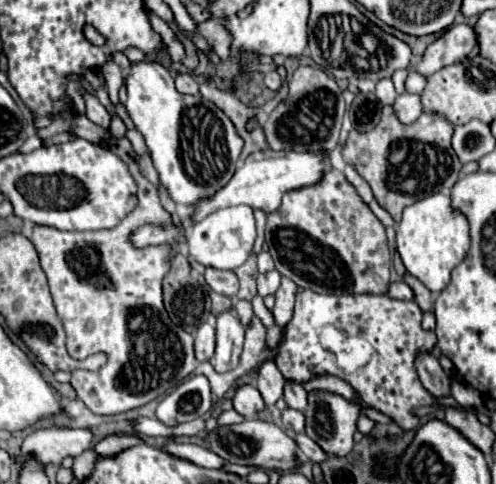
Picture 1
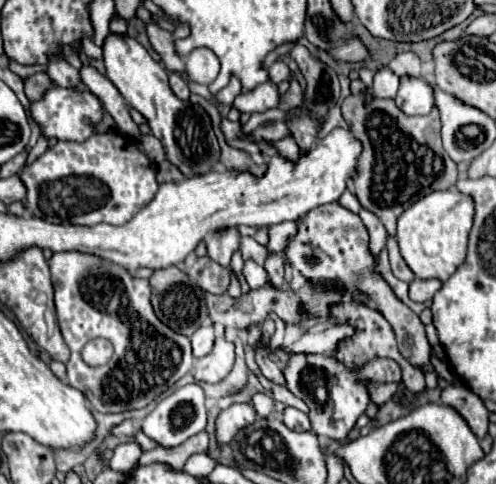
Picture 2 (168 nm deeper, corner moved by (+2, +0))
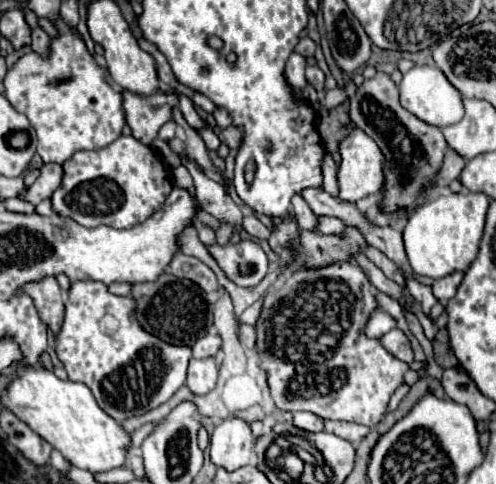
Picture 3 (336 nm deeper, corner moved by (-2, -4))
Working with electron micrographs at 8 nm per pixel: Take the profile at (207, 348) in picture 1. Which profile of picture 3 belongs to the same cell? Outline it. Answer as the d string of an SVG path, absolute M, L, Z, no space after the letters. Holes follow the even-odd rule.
M210 333L210 335L202 337L202 339L198 339L198 343L192 347L192 351L194 351L194 357L204 359L204 357L216 357L218 351L220 351L220 347L222 347L220 337L214 335L214 333Z

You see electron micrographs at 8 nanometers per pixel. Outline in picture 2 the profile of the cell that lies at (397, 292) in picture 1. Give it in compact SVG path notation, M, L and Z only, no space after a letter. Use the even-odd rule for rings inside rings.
M414 279L414 281L410 283L408 295L410 295L412 301L422 301L422 303L426 303L426 301L432 301L434 293L436 293L440 287L442 287L442 281L438 281L438 279L426 279L426 281Z

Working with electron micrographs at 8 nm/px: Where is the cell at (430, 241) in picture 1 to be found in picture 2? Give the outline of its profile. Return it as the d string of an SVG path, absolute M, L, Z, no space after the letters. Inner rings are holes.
M456 189L434 191L414 203L398 217L398 247L418 279L440 279L446 281L458 265L466 259L466 243L472 227L474 203L468 195L458 193Z

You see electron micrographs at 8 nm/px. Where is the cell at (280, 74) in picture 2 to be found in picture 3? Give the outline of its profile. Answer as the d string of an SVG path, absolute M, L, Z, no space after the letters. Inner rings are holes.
M292 53L290 59L286 61L286 69L284 69L284 75L286 75L288 83L290 83L292 87L304 89L304 87L308 85L304 71L306 71L306 57L302 57L302 55L298 55L298 53Z

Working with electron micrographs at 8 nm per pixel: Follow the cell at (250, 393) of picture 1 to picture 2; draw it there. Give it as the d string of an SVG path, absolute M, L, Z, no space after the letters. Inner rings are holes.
M232 403L216 419L216 441L218 445L228 445L230 439L242 429L254 423L256 411L252 403Z

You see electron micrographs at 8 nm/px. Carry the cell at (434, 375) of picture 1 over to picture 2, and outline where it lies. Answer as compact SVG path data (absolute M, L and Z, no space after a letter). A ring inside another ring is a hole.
M334 201L320 205L308 211L302 219L298 219L298 231L294 237L288 239L282 259L310 281L334 281L346 291L356 291L370 297L378 305L386 321L392 325L402 357L406 357L410 365L422 369L430 365L430 345L424 333L424 325L420 317L394 295L392 287L378 273L378 261L370 253L368 243L370 235L358 213L352 213L338 201Z

